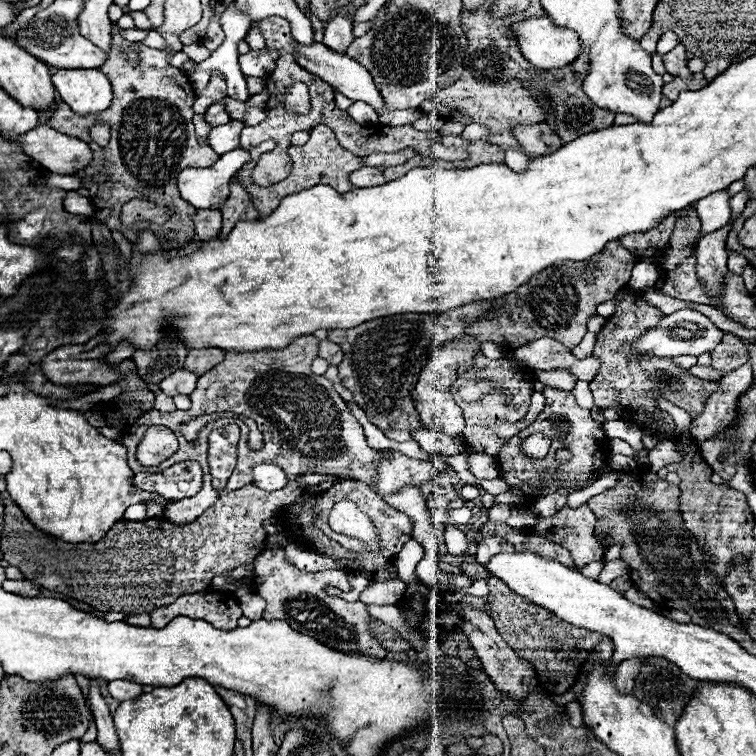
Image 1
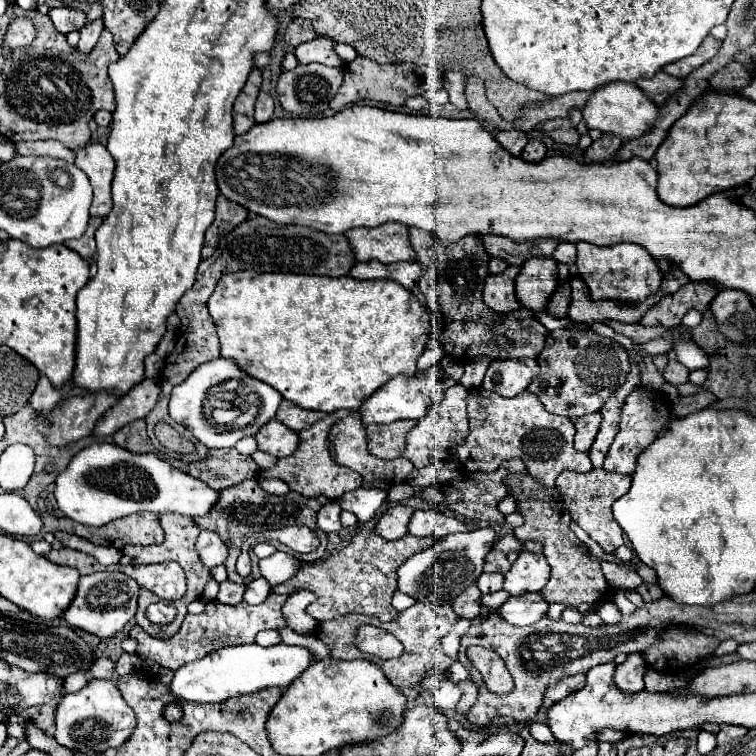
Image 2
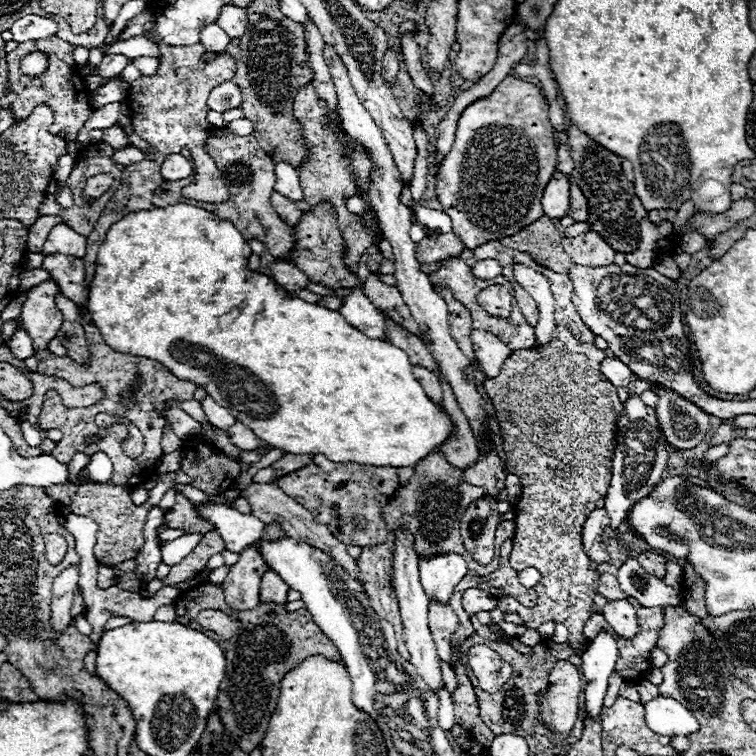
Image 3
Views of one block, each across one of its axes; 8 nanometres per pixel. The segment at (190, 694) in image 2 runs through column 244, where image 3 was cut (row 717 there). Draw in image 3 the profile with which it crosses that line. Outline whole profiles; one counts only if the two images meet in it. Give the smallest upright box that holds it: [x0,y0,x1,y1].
[646,696,698,736]

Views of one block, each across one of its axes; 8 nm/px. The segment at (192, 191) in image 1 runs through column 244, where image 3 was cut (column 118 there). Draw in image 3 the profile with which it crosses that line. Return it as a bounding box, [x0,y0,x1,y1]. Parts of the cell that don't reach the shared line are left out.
[114,146,144,166]

